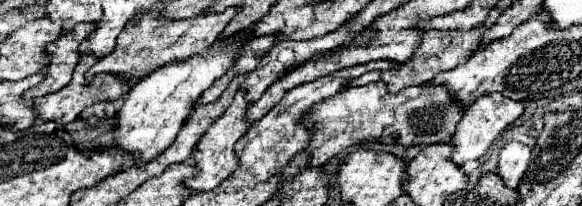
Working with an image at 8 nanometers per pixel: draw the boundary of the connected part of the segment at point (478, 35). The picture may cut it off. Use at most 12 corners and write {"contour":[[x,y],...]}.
{"contour":[[484,25],[432,29],[400,69],[364,73],[354,85],[386,81],[390,93],[424,85],[468,61]]}

